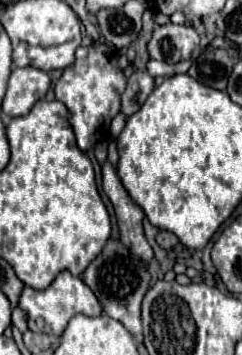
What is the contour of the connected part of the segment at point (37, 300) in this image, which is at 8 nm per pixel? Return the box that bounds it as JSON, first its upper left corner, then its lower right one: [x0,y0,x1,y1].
[18,270,102,336]

